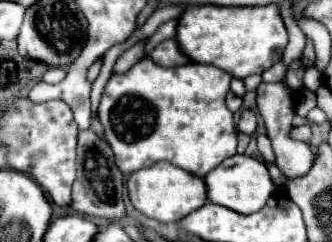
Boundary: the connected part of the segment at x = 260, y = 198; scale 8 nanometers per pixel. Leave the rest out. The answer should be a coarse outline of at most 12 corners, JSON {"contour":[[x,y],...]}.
{"contour":[[244,154],[204,176],[210,202],[258,212],[274,194],[266,164]]}

